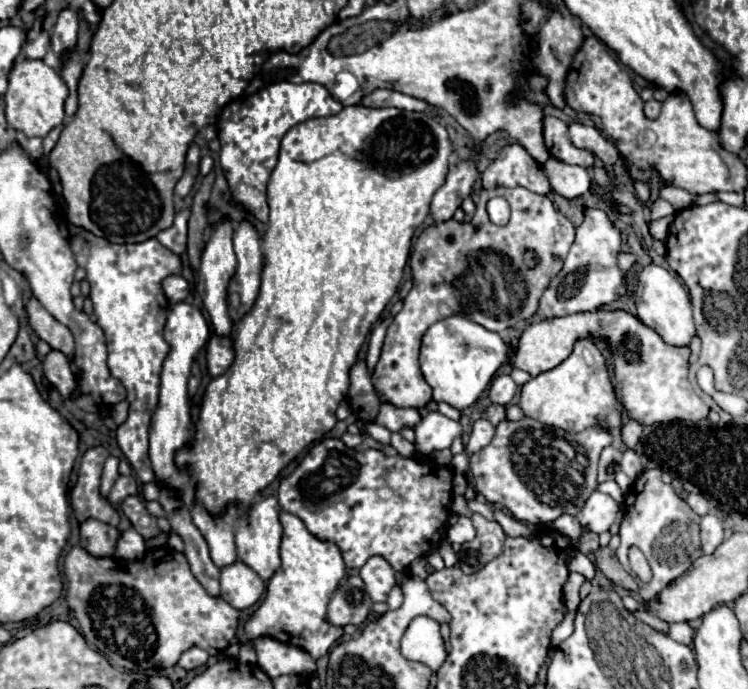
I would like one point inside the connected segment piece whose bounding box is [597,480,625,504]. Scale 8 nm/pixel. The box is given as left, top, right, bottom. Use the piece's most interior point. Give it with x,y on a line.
612,488

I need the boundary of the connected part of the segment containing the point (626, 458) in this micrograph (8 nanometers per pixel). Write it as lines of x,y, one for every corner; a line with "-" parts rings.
625,448
623,450
623,458
621,458
621,470
629,476
629,478
637,478
641,472
643,472
643,466
641,466
641,460
639,456
635,454
635,450
629,450

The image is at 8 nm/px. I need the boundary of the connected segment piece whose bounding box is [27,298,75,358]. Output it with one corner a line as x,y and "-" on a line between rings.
31,298
27,302
27,314
29,314
29,326
33,328
33,332
45,340
51,348
61,350
65,356
73,356
75,350
75,342
73,336
69,332
67,326
63,326
61,322
57,322
43,306
37,298

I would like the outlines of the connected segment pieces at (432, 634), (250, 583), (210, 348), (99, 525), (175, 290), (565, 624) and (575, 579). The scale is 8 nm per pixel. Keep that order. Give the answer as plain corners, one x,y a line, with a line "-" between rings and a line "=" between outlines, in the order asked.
427,616
415,618
403,634
401,654
407,660
423,662
431,668
431,672
437,672
447,658
443,638
439,634
439,624
=
243,562
221,570
221,598
237,610
251,608
265,592
265,582
=
213,334
207,344
207,366
211,376
221,376
233,362
233,342
229,336
=
87,520
81,524
81,546
97,558
115,556
115,546
119,532
113,526
107,526
99,520
=
169,276
163,280
163,290
171,304
183,302
189,294
189,282
183,276
=
567,612
565,620
553,630
553,636
551,636
553,646
559,646
565,638
569,638
573,634
573,622
575,622
575,612
=
577,572
569,574
569,580
563,587
563,597
568,611
577,611
581,602
579,591
583,582
585,582
585,578
581,574
577,574

